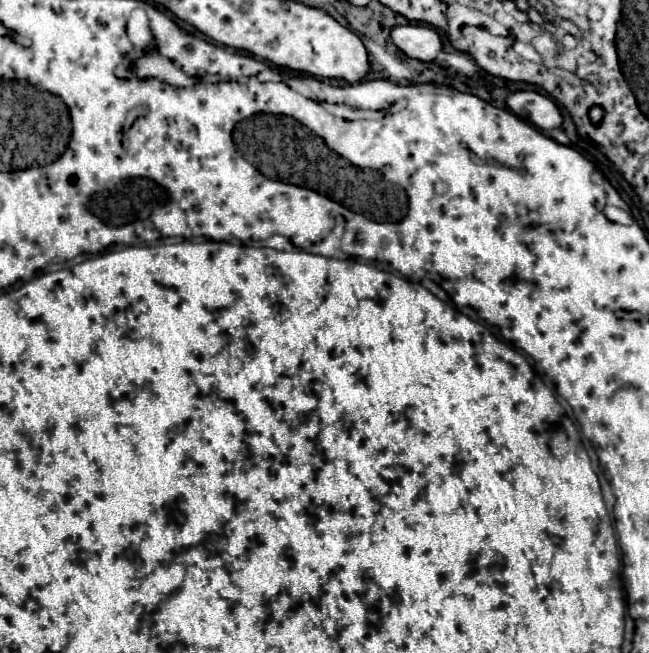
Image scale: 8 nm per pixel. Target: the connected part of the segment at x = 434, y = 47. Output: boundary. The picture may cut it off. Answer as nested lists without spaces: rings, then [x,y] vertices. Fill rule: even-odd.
[[[420,24],[394,28],[392,40],[408,58],[416,58],[422,62],[432,62],[442,52],[442,42],[436,30]]]

